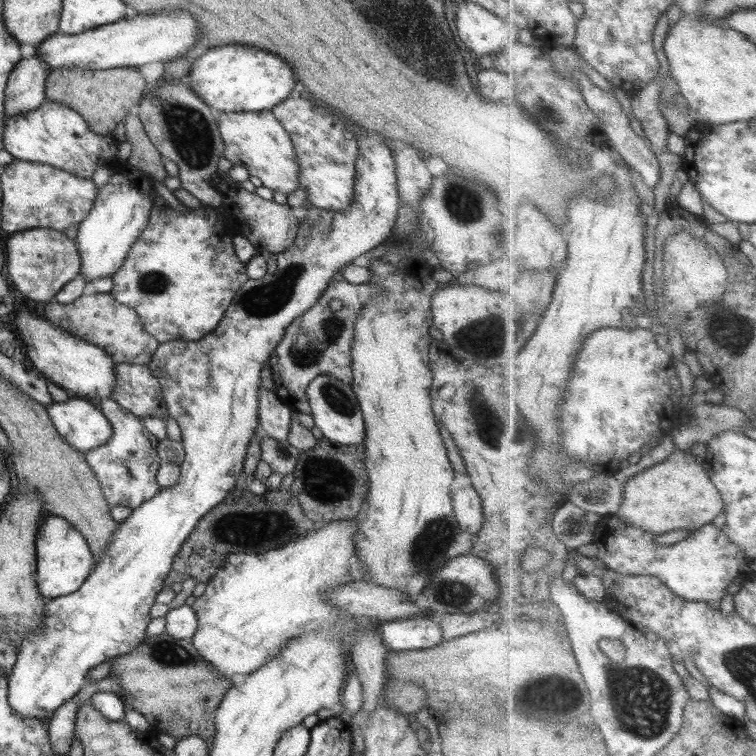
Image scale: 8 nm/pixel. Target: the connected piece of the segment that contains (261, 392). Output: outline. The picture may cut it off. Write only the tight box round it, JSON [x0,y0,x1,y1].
[258,385,293,442]

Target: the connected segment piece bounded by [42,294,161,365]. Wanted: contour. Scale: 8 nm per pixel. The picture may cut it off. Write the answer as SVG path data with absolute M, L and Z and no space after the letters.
M110 294L83 295L71 304L59 304L53 300L46 304L42 316L54 326L90 344L102 347L115 363L148 365L161 343L146 332L134 309L117 302Z

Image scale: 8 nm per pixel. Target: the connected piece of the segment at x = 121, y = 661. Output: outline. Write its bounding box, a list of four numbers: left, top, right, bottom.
[110,634,234,741]

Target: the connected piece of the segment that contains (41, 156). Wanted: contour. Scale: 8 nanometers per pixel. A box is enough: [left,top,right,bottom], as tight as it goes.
[3,101,120,178]

